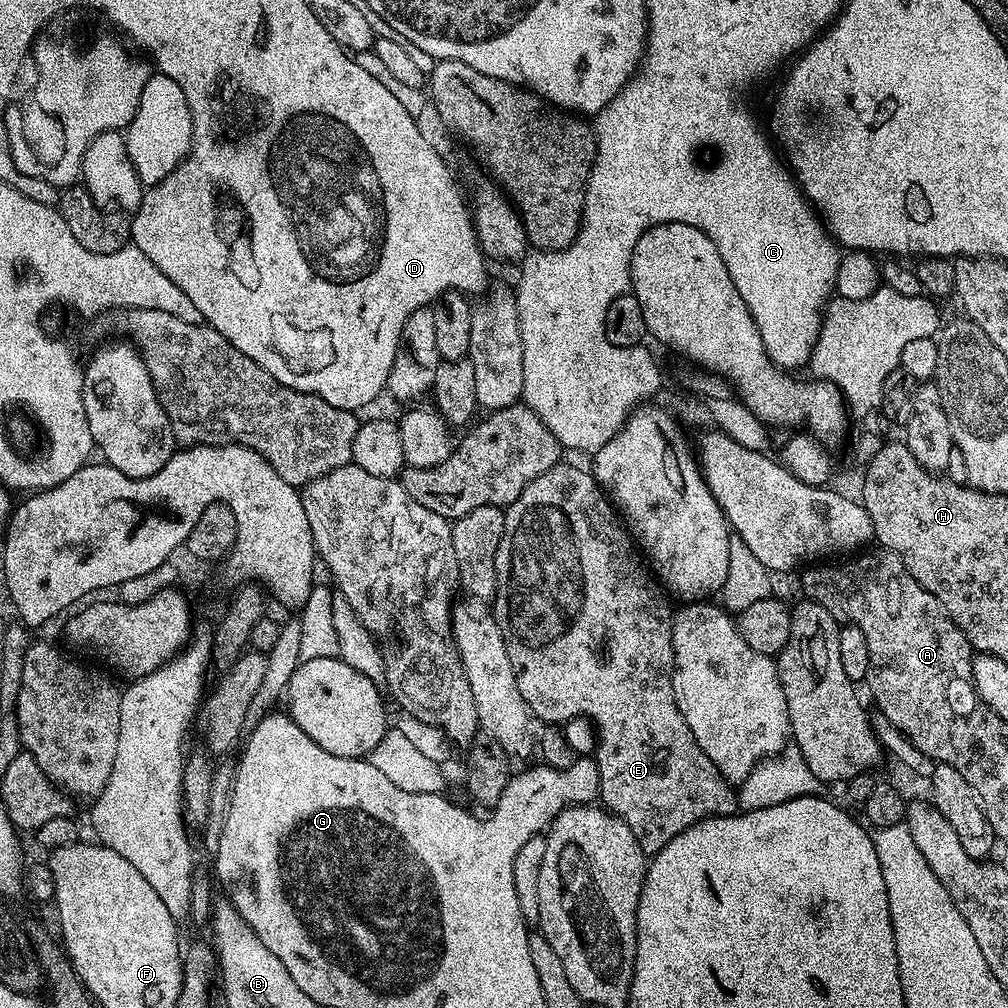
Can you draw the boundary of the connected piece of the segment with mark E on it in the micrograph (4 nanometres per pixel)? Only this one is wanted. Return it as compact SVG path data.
M567 462L556 464L550 470L546 470L546 474L534 478L534 482L530 482L530 486L526 486L526 490L518 494L516 501L507 505L504 514L504 533L496 555L494 615L504 635L506 654L510 658L510 666L518 682L518 694L522 694L524 705L535 719L537 716L541 720L539 722L541 725L564 726L567 720L572 720L575 716L585 716L586 719L592 720L593 726L596 727L594 759L600 779L599 803L612 815L626 822L626 826L630 826L634 838L646 854L662 851L675 836L682 834L699 820L707 820L709 816L735 816L738 812L737 789L728 783L728 779L720 773L718 766L714 766L714 762L706 758L702 746L698 746L694 734L690 734L690 726L686 726L686 718L682 718L676 705L672 685L674 608L668 603L670 600L665 589L657 583L653 573L646 567L633 537L618 519L617 509L610 503L604 489L596 483L591 471L584 469L583 472L582 469L575 468Z

